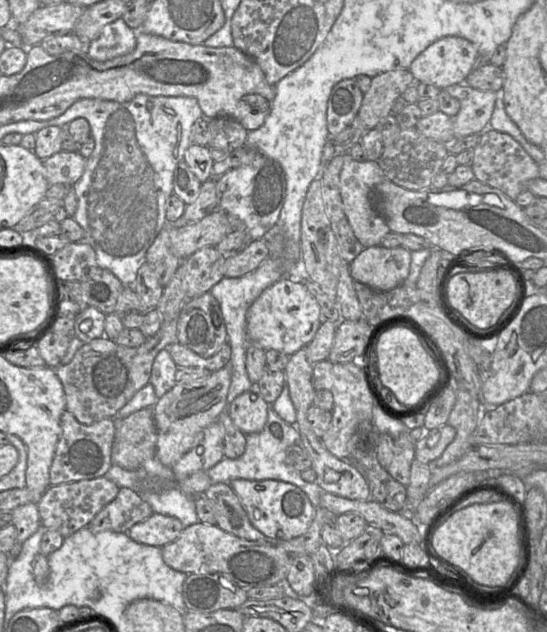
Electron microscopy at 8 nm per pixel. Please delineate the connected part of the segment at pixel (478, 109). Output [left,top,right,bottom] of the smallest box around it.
[444,83,496,139]

